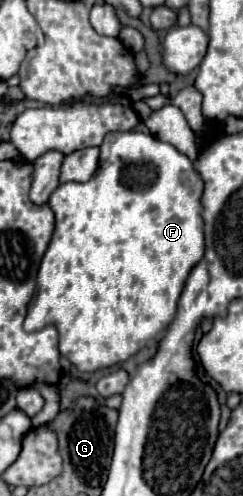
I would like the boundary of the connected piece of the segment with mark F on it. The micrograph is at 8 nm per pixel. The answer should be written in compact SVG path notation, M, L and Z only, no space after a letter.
M140 130L108 132L100 146L98 172L84 184L76 184L76 182L60 184L48 200L50 208L56 214L56 228L54 228L52 240L48 244L48 250L40 262L40 268L38 268L36 292L34 292L34 300L28 304L24 328L28 332L32 332L32 330L40 330L44 326L56 326L58 334L60 334L60 354L66 356L80 372L96 372L102 368L122 364L130 356L134 356L142 346L146 346L148 340L158 338L168 328L172 318L176 316L176 306L178 306L180 294L186 286L188 274L204 256L204 232L202 232L204 224L202 224L202 204L200 204L202 188L204 188L204 182L202 182L200 174L196 172L196 168L192 166L192 162L184 154L180 154L172 144L162 142L162 140L154 138L152 134L144 134Z

